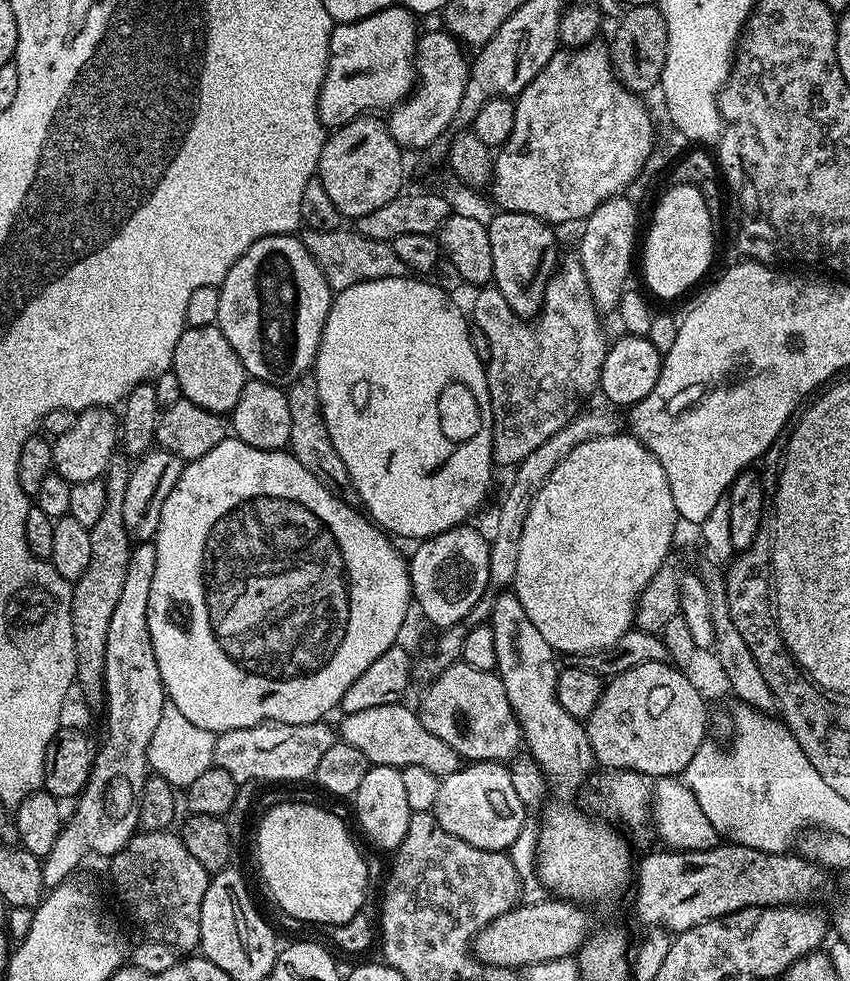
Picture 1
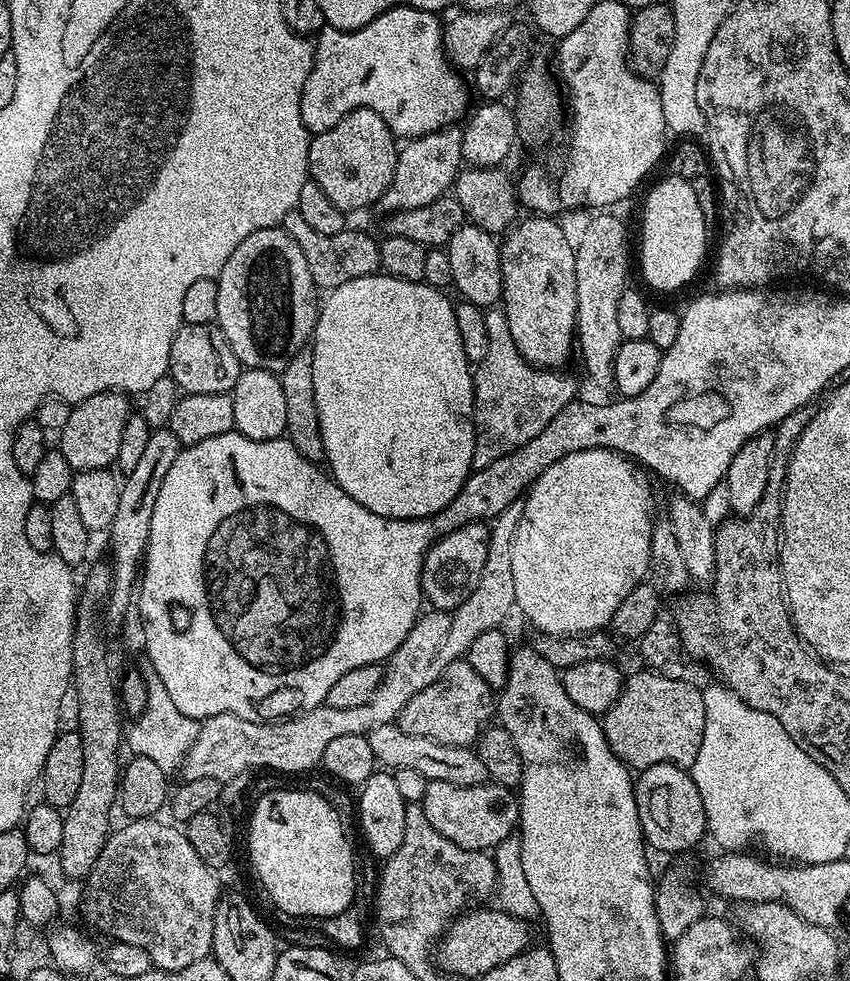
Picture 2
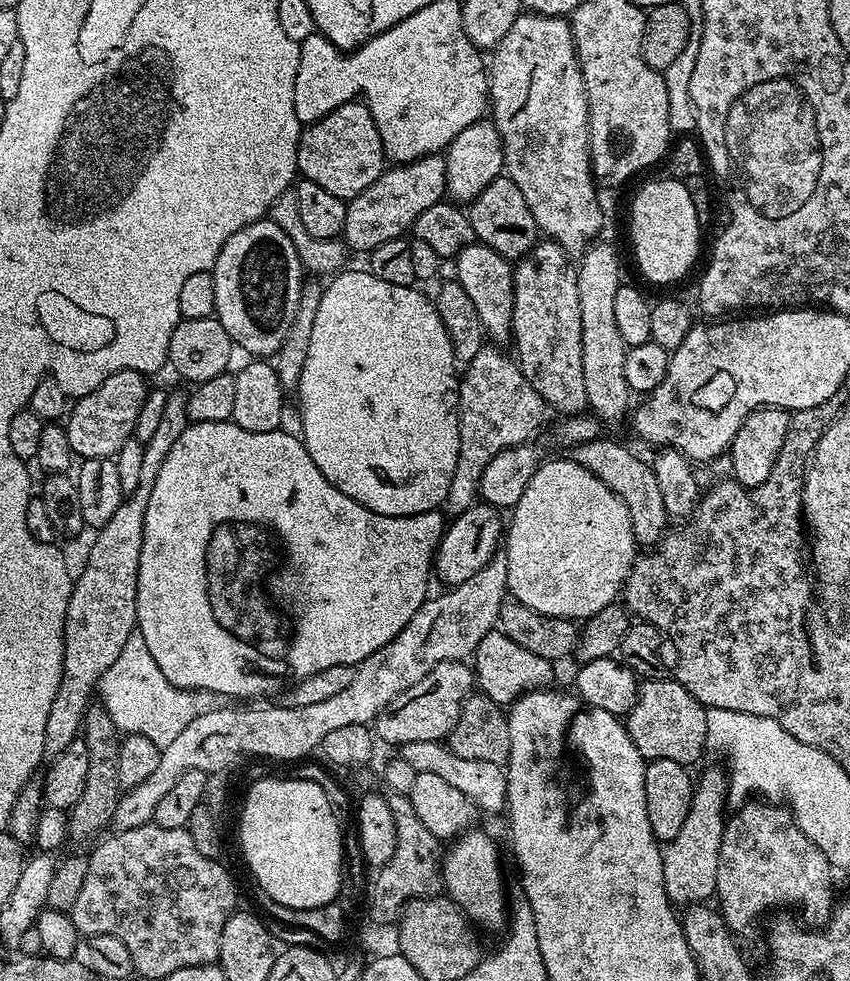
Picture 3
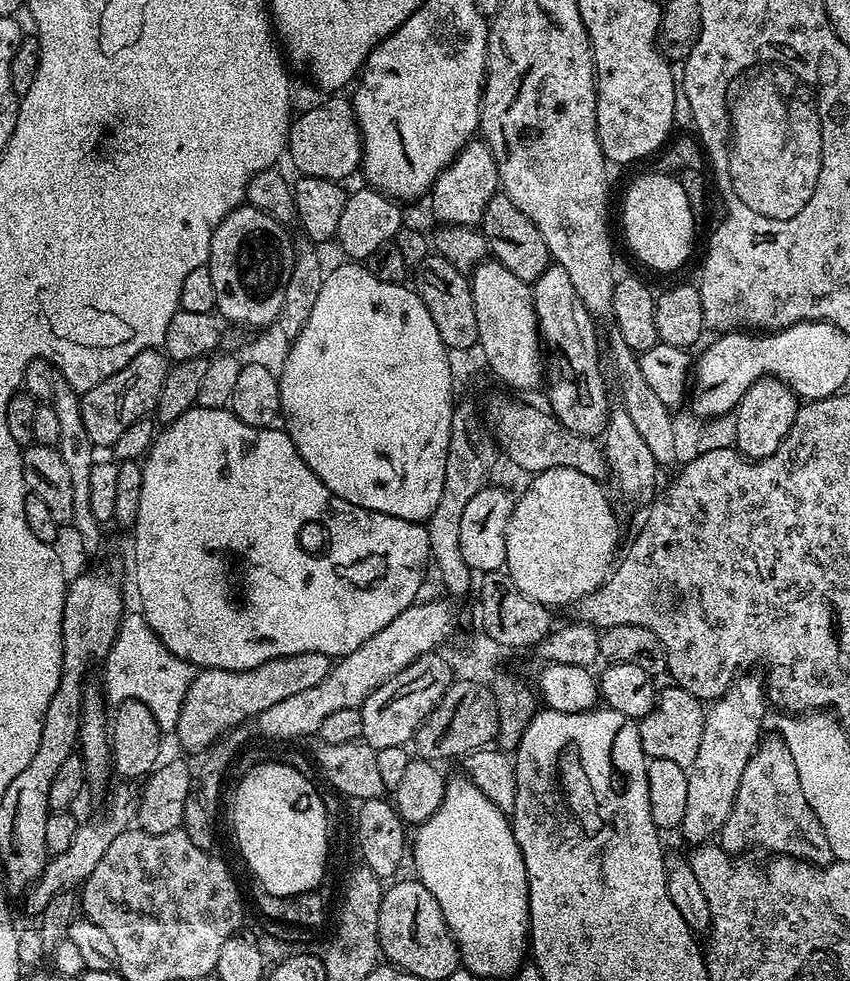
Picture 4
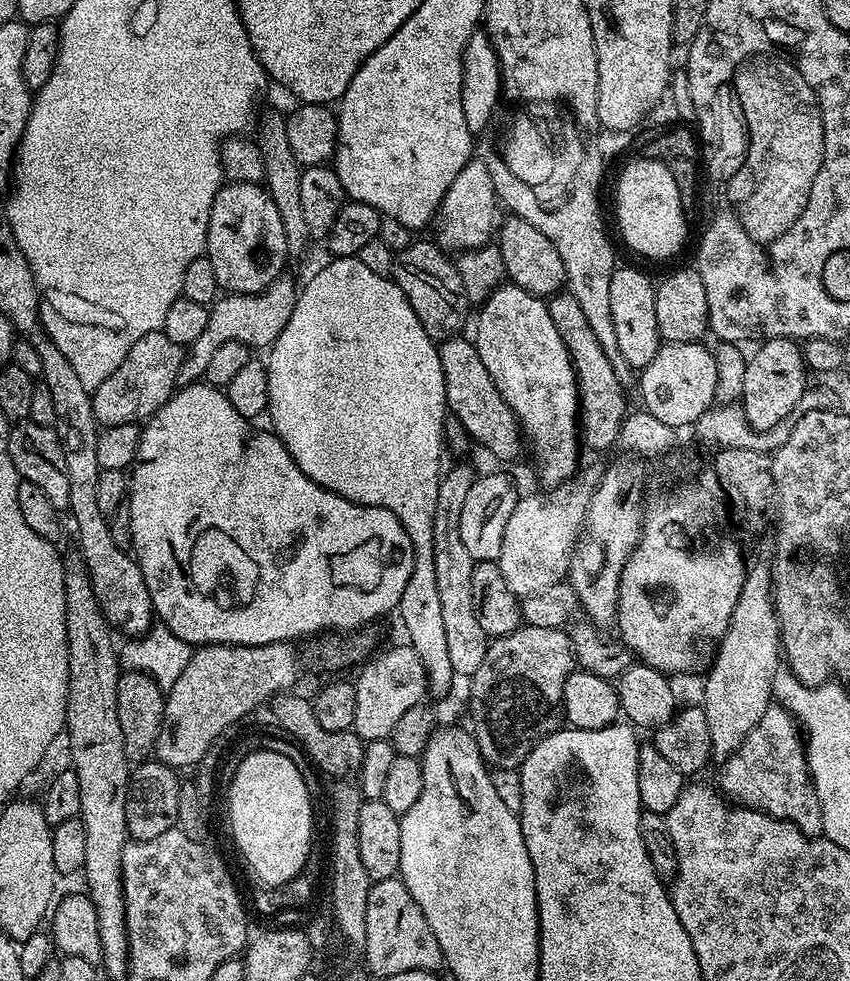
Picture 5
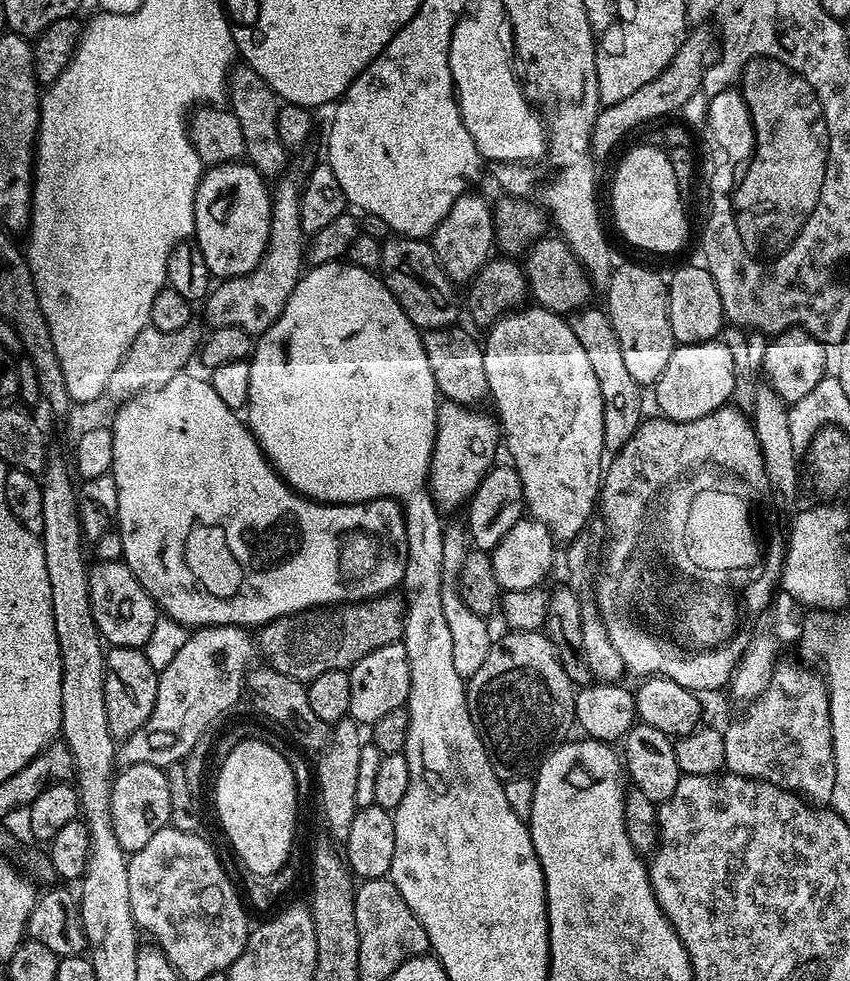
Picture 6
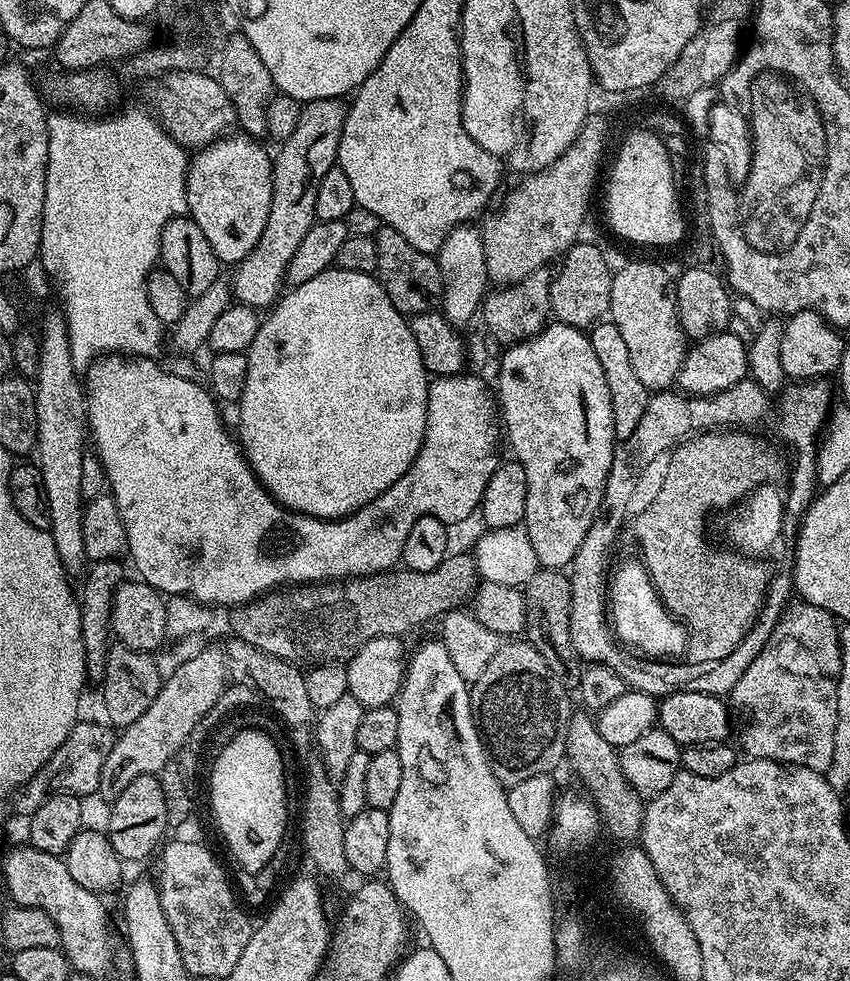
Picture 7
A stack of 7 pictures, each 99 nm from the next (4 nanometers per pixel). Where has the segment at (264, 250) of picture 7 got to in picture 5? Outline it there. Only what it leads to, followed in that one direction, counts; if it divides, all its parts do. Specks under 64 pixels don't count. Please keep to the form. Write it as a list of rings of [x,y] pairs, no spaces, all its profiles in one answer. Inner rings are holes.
[[[288,274],[277,276],[268,287],[249,296],[221,295],[208,308],[206,330],[202,330],[202,334],[198,334],[198,338],[187,349],[176,379],[177,385],[197,383],[203,377],[206,366],[210,366],[210,357],[214,350],[218,350],[222,342],[242,342],[250,350],[267,349],[276,341],[278,334],[282,334],[286,322],[290,322],[290,314],[294,314],[297,295],[298,284],[295,284]]]

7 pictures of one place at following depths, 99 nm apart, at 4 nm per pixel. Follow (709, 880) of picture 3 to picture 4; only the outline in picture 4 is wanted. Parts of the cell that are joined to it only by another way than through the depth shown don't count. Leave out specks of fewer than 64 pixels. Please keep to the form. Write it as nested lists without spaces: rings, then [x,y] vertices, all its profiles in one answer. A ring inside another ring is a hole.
[[[748,674],[734,679],[731,687],[707,707],[698,755],[687,769],[686,813],[680,834],[692,846],[707,843],[725,824],[742,773],[762,739],[762,724],[768,707],[766,686],[761,677],[744,675]]]

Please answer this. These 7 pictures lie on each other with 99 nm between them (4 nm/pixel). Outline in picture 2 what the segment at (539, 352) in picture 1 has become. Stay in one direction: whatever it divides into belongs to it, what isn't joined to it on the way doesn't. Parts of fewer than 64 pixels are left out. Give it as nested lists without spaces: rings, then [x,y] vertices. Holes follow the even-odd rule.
[[[493,306],[484,313],[486,318],[486,330],[490,334],[490,347],[487,349],[486,358],[475,365],[472,378],[472,389],[476,395],[476,441],[474,442],[474,458],[472,459],[473,469],[488,468],[490,462],[510,454],[515,448],[526,446],[530,438],[538,438],[550,422],[571,400],[577,399],[576,380],[572,376],[567,376],[567,371],[553,370],[551,368],[535,368],[533,364],[528,364],[518,354],[518,346],[514,346],[514,338],[510,338],[508,323],[503,311],[499,307]]]

